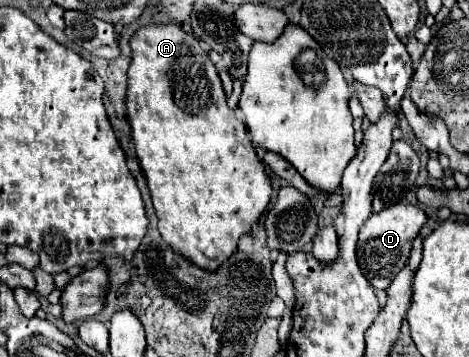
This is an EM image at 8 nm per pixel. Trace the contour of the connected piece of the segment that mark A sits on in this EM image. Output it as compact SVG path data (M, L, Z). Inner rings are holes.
M165 23L161 27L139 27L135 31L135 35L131 37L131 67L129 67L129 85L127 85L127 121L131 125L131 135L133 135L133 143L137 149L137 157L139 157L139 165L147 177L147 185L153 197L153 207L157 211L157 219L159 219L159 231L163 235L163 239L181 255L185 255L189 261L193 261L197 267L215 271L235 249L237 249L237 241L241 235L251 231L251 225L259 221L261 213L267 209L269 201L271 201L271 181L265 173L265 165L263 161L257 157L255 147L247 135L245 125L237 119L235 111L227 107L225 101L225 91L221 87L221 79L217 75L215 65L211 63L209 55L207 55L207 47L189 31L185 31L181 25L177 23Z

